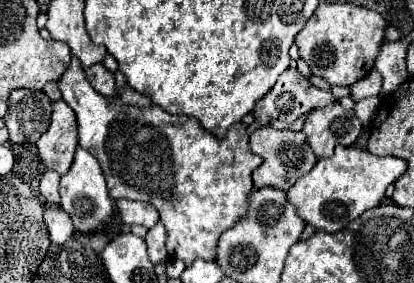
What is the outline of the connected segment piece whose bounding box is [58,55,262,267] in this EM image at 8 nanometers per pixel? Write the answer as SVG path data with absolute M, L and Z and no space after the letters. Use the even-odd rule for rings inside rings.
M74 55L58 85L62 99L76 113L80 147L100 161L110 195L114 199L128 197L148 201L156 207L168 233L166 251L170 259L180 259L186 267L190 267L194 259L214 261L220 235L248 213L252 171L262 163L260 157L248 151L250 135L246 125L236 123L226 139L216 139L202 129L196 117L170 115L154 105L132 113L126 105L122 107L118 97L102 97L88 83Z

